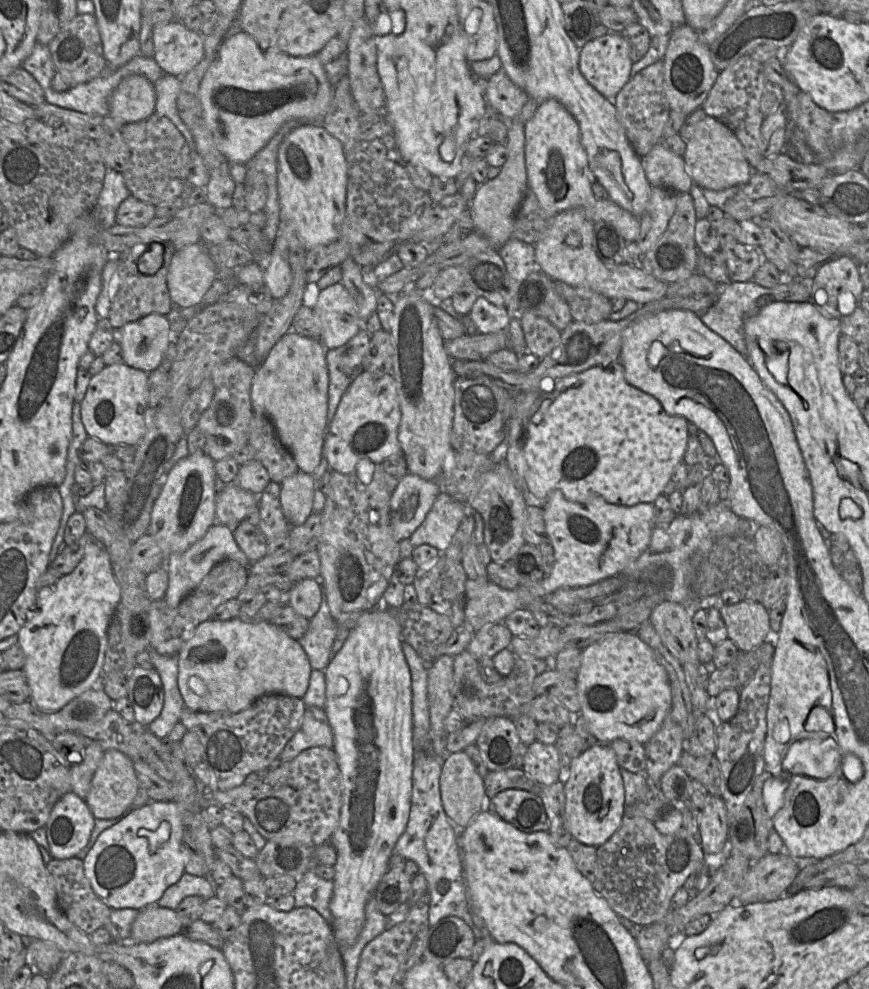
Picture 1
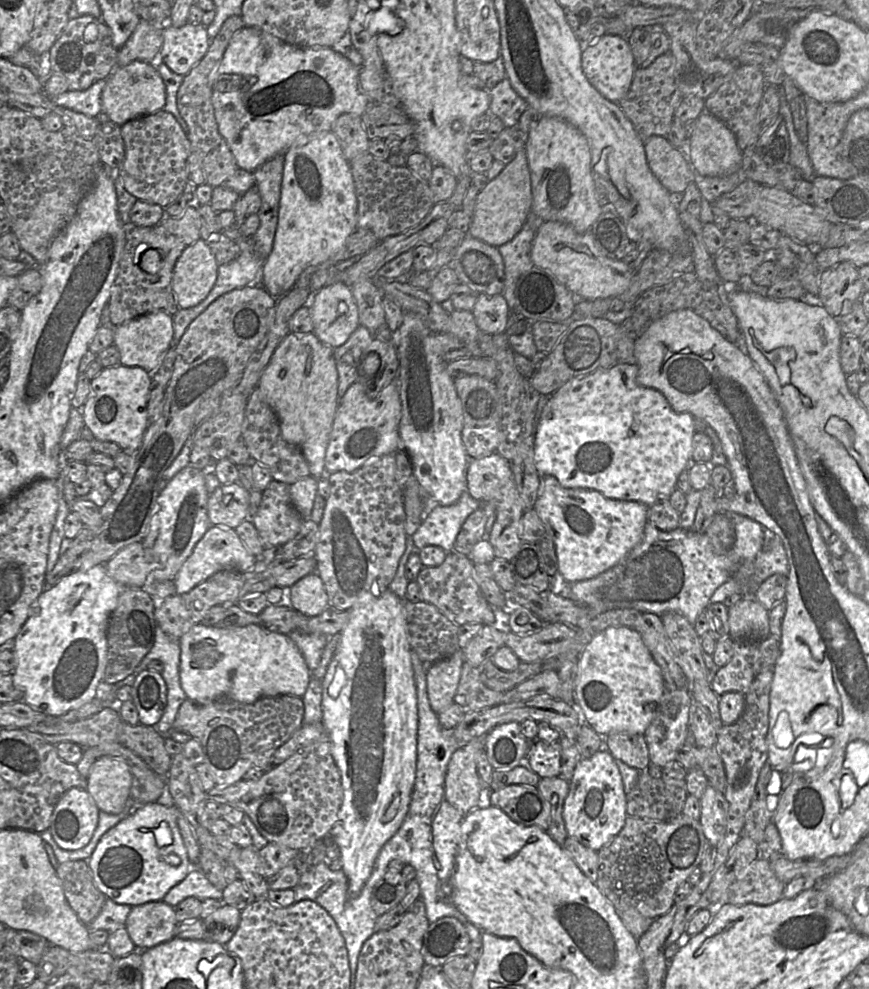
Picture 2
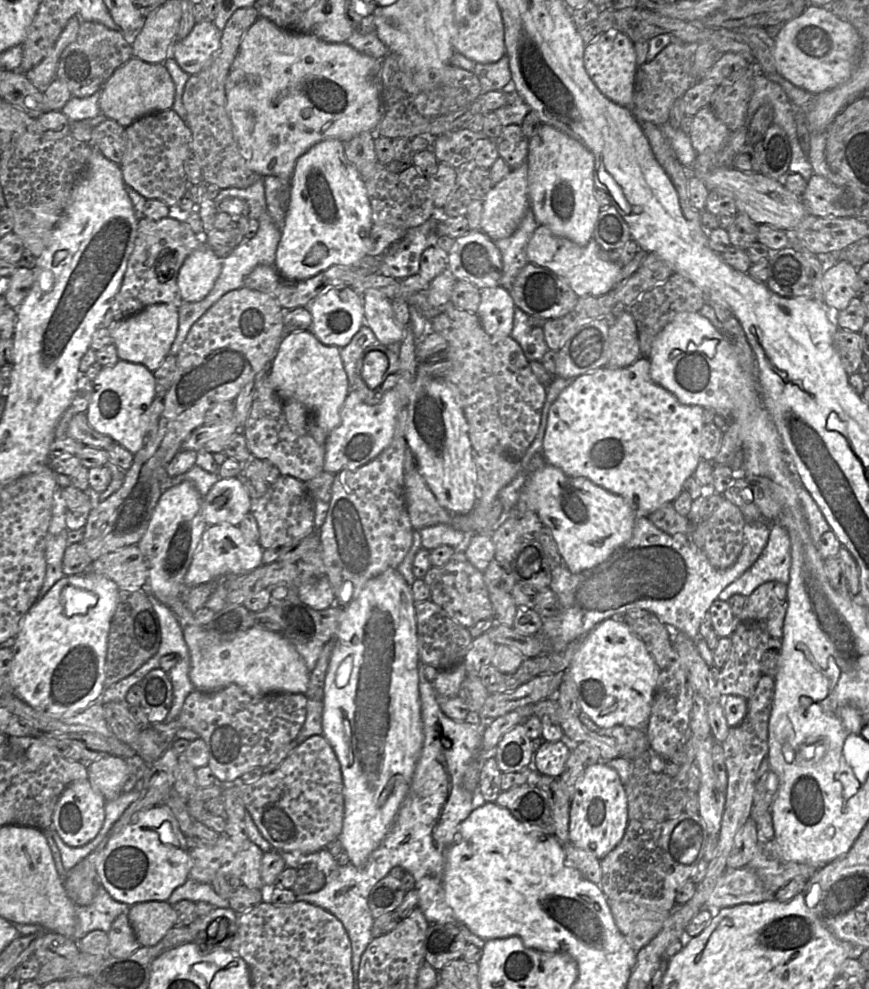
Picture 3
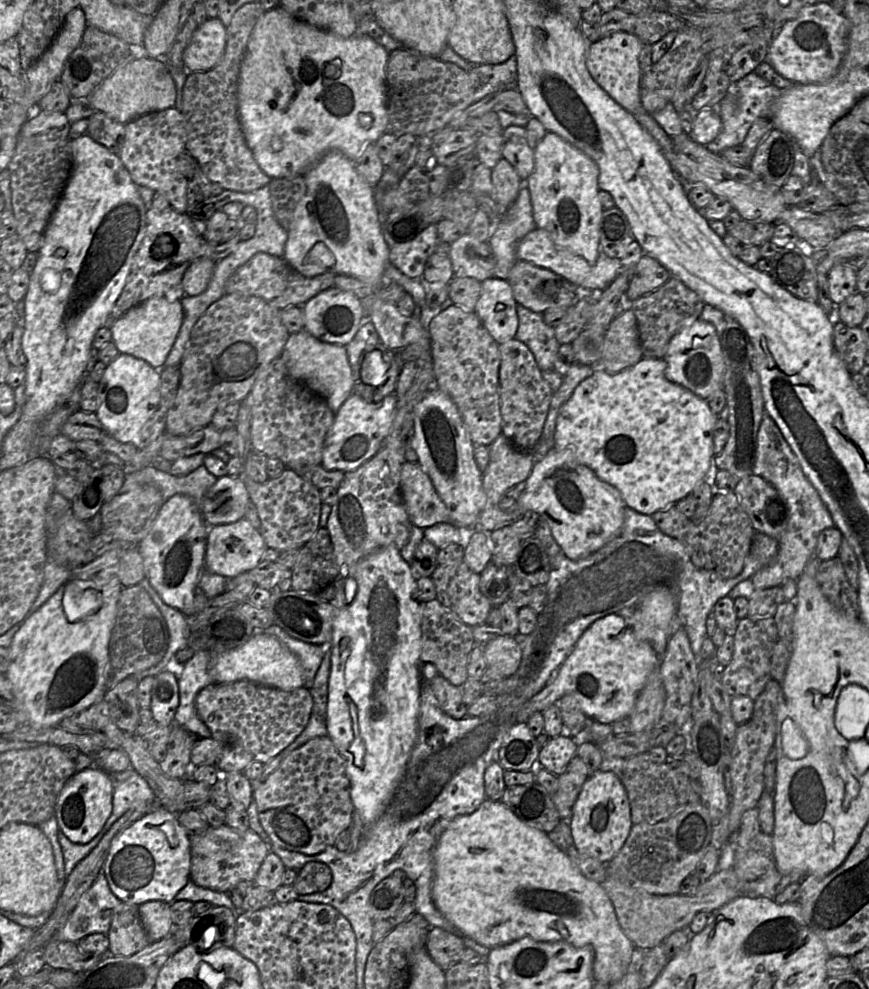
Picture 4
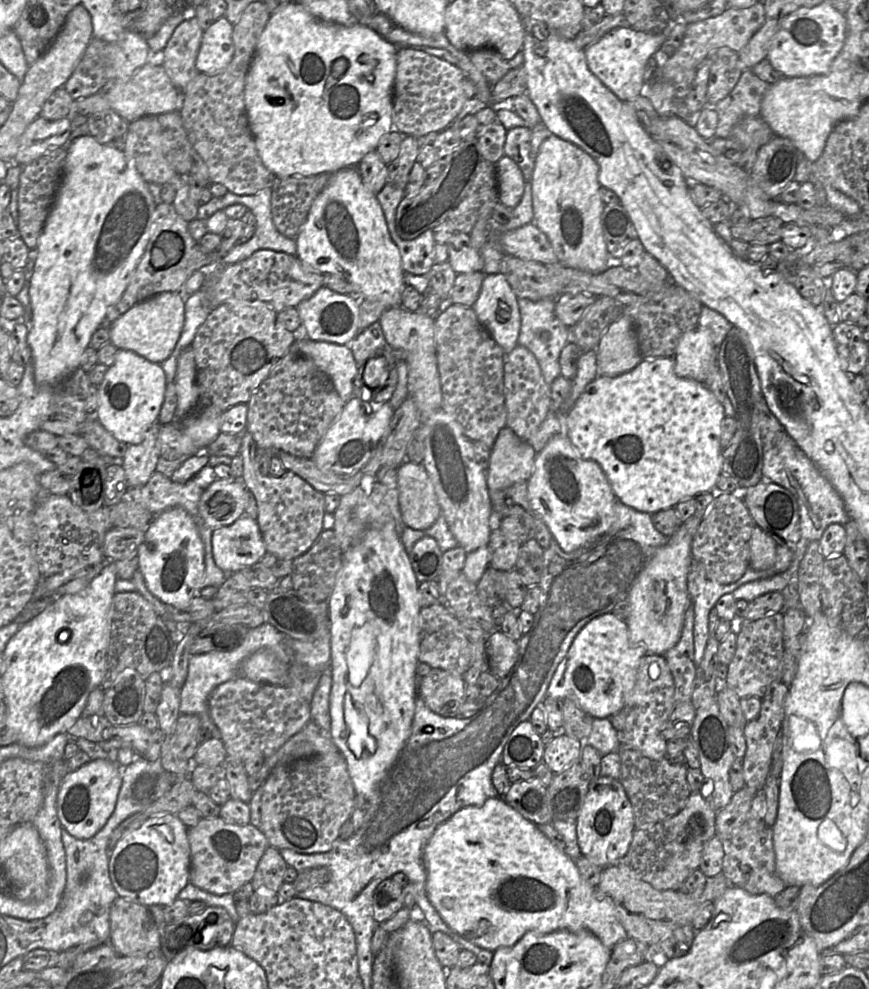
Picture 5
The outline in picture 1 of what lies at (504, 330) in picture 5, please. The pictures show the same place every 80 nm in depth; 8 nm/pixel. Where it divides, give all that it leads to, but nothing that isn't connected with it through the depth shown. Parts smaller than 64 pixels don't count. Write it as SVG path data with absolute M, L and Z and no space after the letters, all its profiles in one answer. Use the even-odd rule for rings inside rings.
M477 297L469 316L481 334L505 330L509 324L506 308L496 306L484 297Z

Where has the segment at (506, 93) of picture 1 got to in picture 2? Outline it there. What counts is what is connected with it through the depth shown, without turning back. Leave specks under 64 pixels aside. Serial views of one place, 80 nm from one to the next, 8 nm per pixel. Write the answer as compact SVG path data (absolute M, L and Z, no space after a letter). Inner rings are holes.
M506 77L493 88L486 90L491 98L489 111L498 116L505 127L516 126L529 104L513 89L509 79Z

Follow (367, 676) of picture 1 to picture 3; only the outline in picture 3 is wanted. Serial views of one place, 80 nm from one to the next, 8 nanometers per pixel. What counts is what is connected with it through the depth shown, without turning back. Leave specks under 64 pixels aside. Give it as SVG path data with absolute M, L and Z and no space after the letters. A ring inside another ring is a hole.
M389 568L380 575L368 580L361 589L358 597L352 600L349 604L341 607L342 614L340 623L335 637L331 639L334 641L334 647L324 683L322 735L327 739L335 752L341 767L343 780L344 817L342 830L337 839L341 842L345 852L347 853L349 863L356 867L362 866L367 861L370 854L380 846L386 835L391 830L397 813L409 790L422 749L423 731L418 690L419 657L414 602L415 600L412 596L411 586L408 585L397 569Z

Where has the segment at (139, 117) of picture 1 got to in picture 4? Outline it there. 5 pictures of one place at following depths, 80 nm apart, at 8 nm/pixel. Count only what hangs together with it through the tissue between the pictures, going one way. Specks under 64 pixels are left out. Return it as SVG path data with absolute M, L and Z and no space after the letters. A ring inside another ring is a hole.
M131 45L132 60L117 67L84 101L95 112L101 112L121 124L144 114L174 107L176 86L169 65L145 55L142 46Z

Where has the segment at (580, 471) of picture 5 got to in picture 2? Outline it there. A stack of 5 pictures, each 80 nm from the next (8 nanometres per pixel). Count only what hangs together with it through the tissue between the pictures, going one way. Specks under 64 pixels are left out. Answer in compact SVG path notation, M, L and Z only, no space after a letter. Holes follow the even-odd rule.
M549 475L541 477L534 509L555 545L558 572L573 583L607 571L639 544L649 507L636 501L610 499L595 490L564 488Z

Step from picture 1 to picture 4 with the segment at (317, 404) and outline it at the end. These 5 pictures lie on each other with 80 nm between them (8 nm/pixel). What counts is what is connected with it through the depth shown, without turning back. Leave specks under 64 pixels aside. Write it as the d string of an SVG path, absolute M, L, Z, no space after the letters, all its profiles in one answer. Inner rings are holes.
M303 329L290 334L280 357L291 378L323 398L335 414L353 393L352 369L343 345L320 341Z

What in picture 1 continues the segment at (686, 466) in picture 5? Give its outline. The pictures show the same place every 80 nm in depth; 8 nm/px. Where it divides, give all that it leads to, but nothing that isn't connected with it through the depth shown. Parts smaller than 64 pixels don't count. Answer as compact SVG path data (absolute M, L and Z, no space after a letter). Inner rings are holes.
M614 361L608 365L597 365L583 372L561 378L556 383L554 390L542 394L528 412L528 438L524 447L527 463L527 485L529 491L543 502L548 499L553 491L560 490L567 500L573 502L584 502L591 497L601 496L611 504L622 506L653 503L659 495L665 493L676 465L683 461L687 438L687 421L682 417L669 415L657 399L630 385L625 379L624 368L620 361Z

